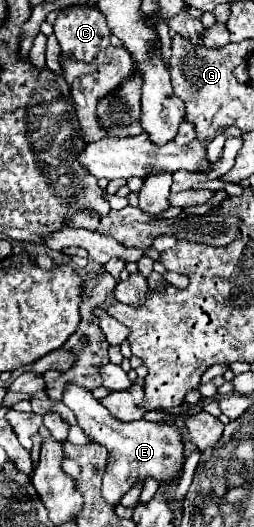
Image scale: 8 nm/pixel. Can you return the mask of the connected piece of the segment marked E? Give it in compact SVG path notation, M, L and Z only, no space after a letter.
M75 383L65 385L61 401L75 413L83 433L91 441L107 447L109 451L109 463L103 475L103 499L109 505L117 505L119 499L129 491L129 487L133 487L133 483L143 481L147 477L155 477L165 483L175 481L175 475L179 473L181 463L185 459L183 441L181 441L181 433L177 431L177 427L169 423L149 423L143 419L123 423L111 417L111 413L91 395L91 391Z

